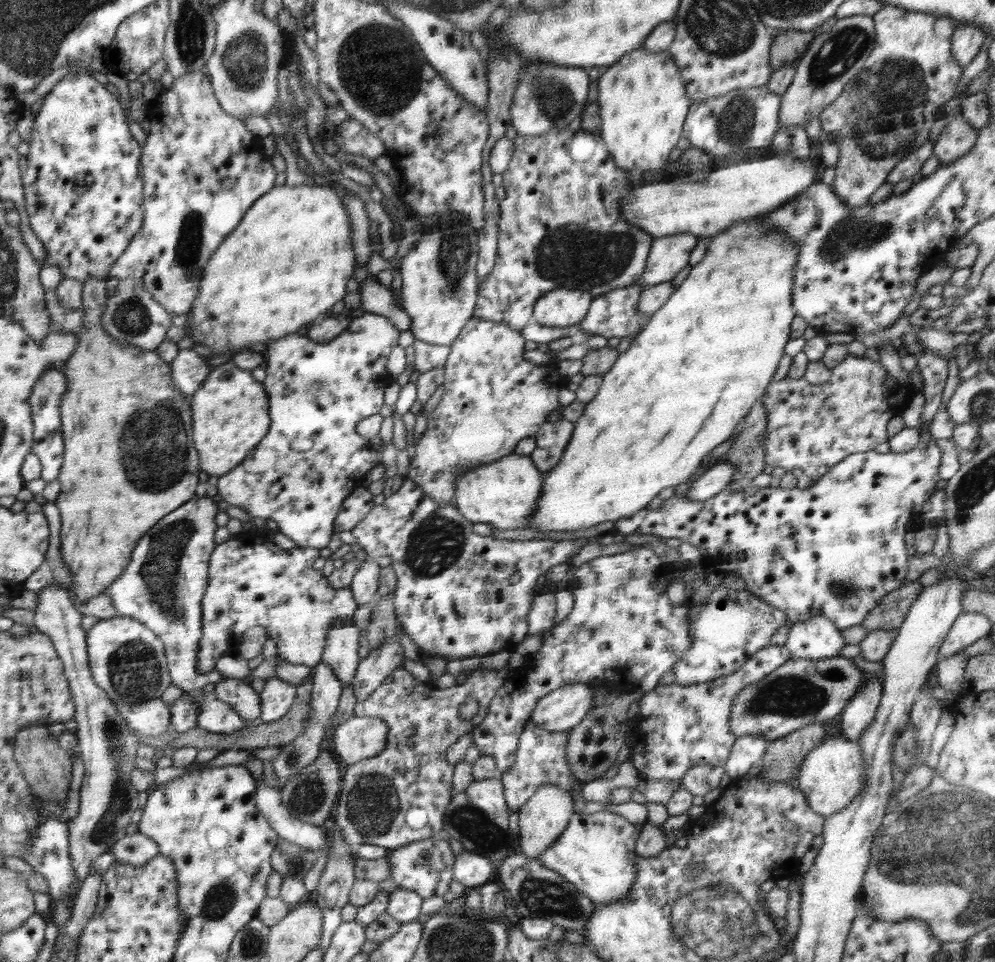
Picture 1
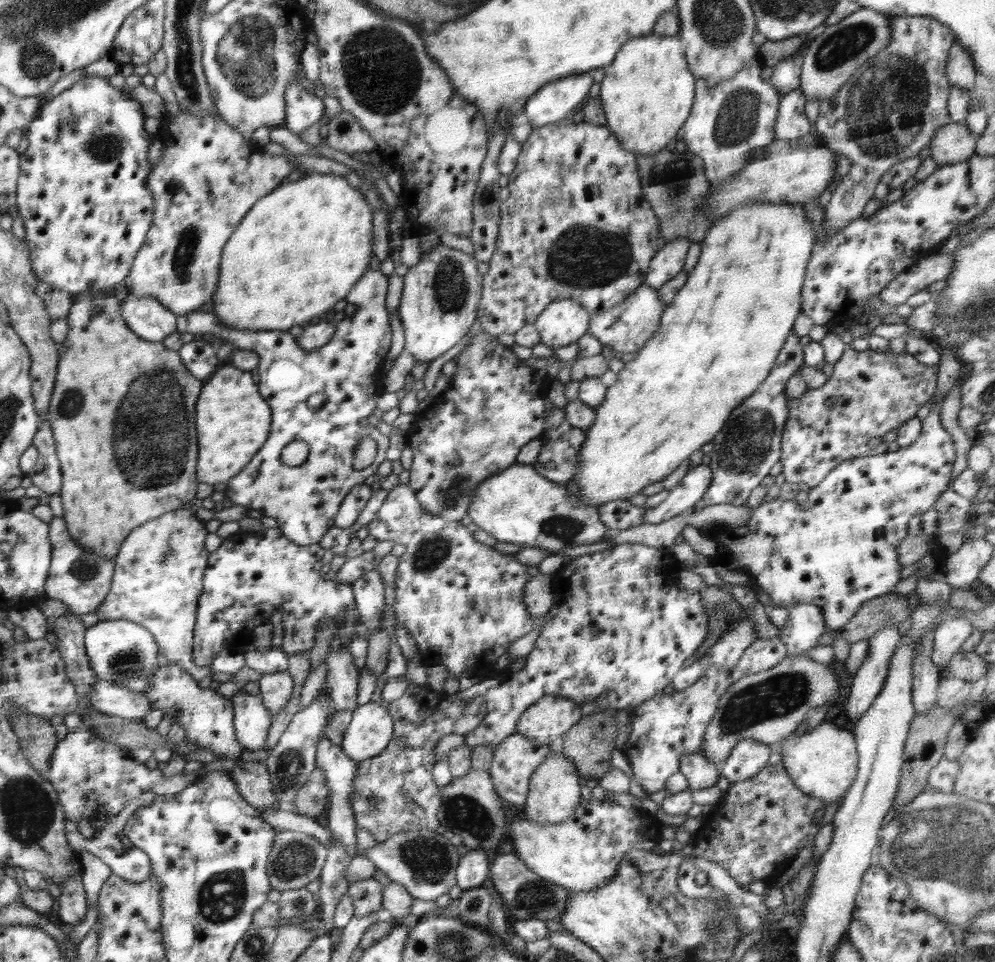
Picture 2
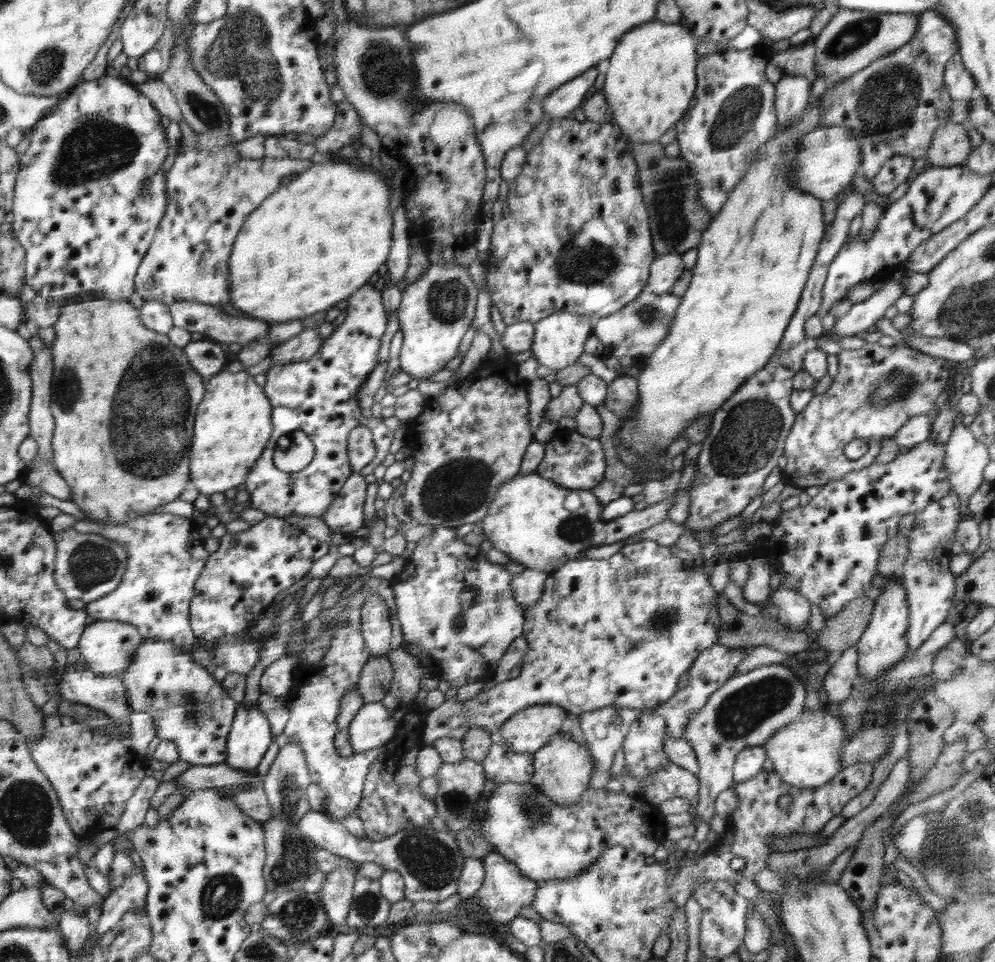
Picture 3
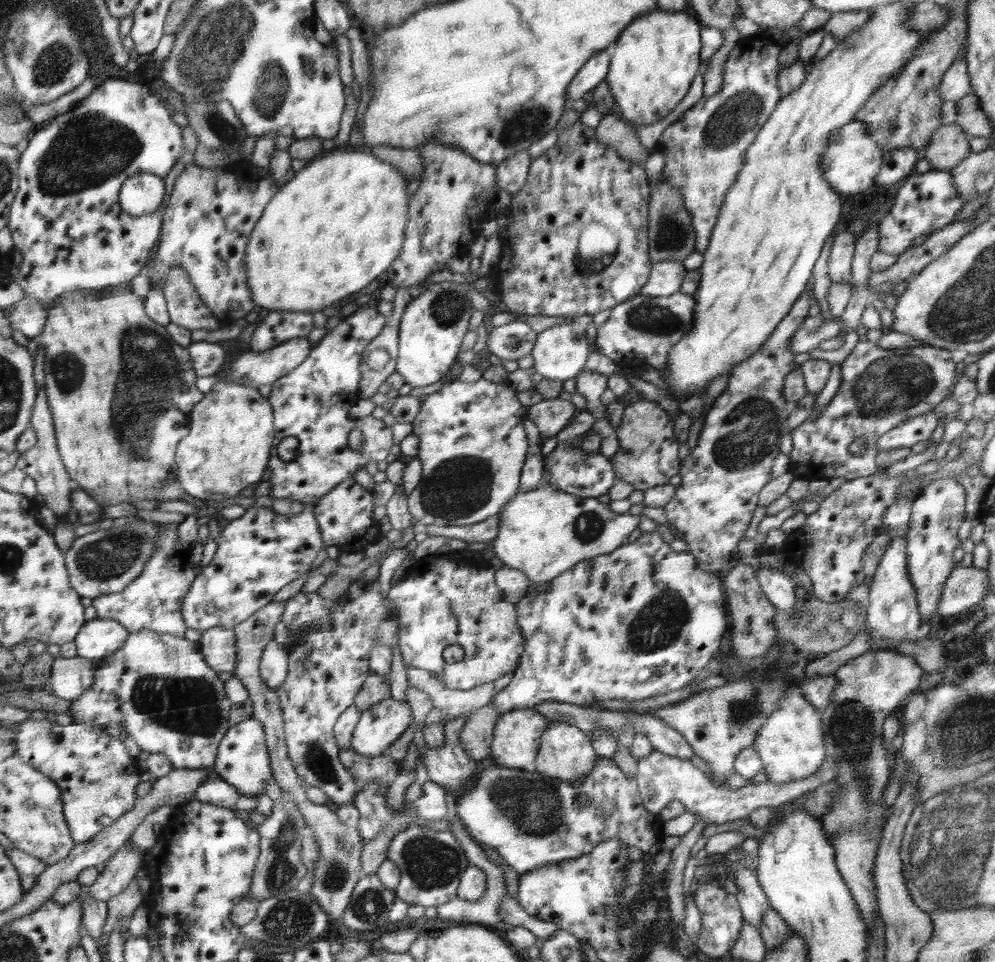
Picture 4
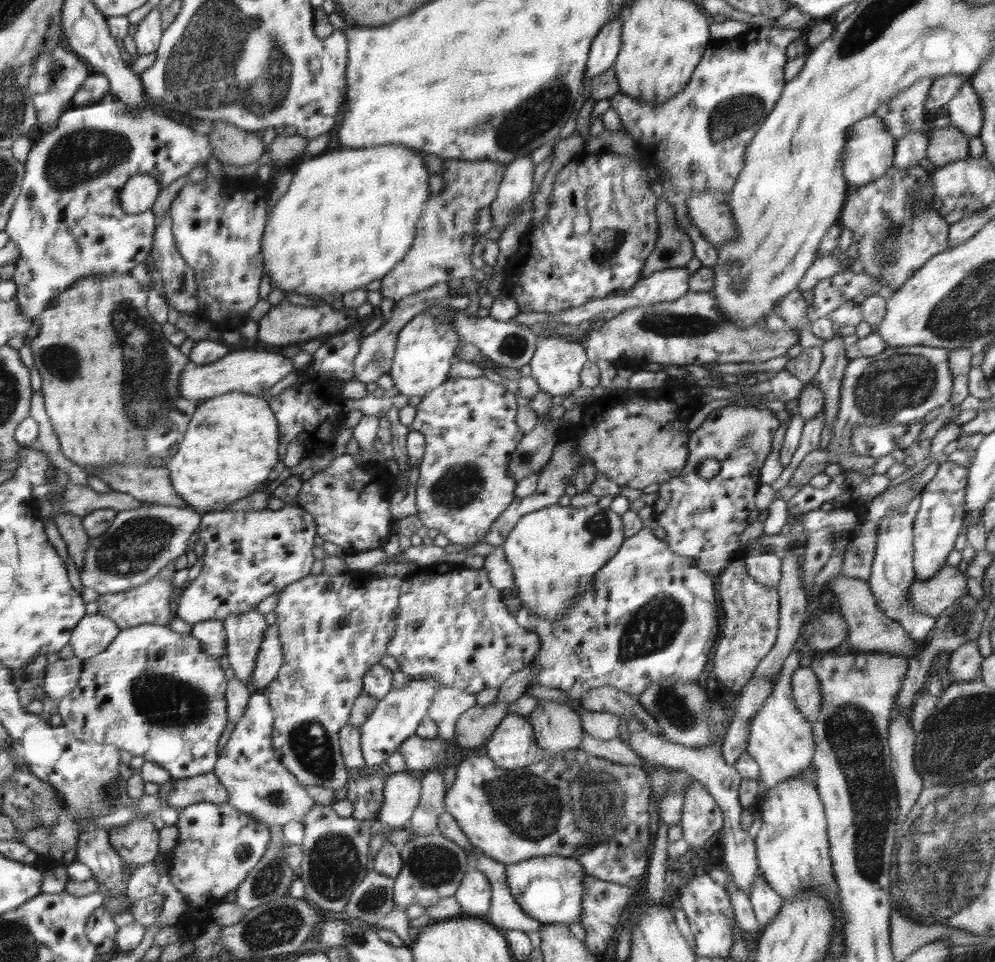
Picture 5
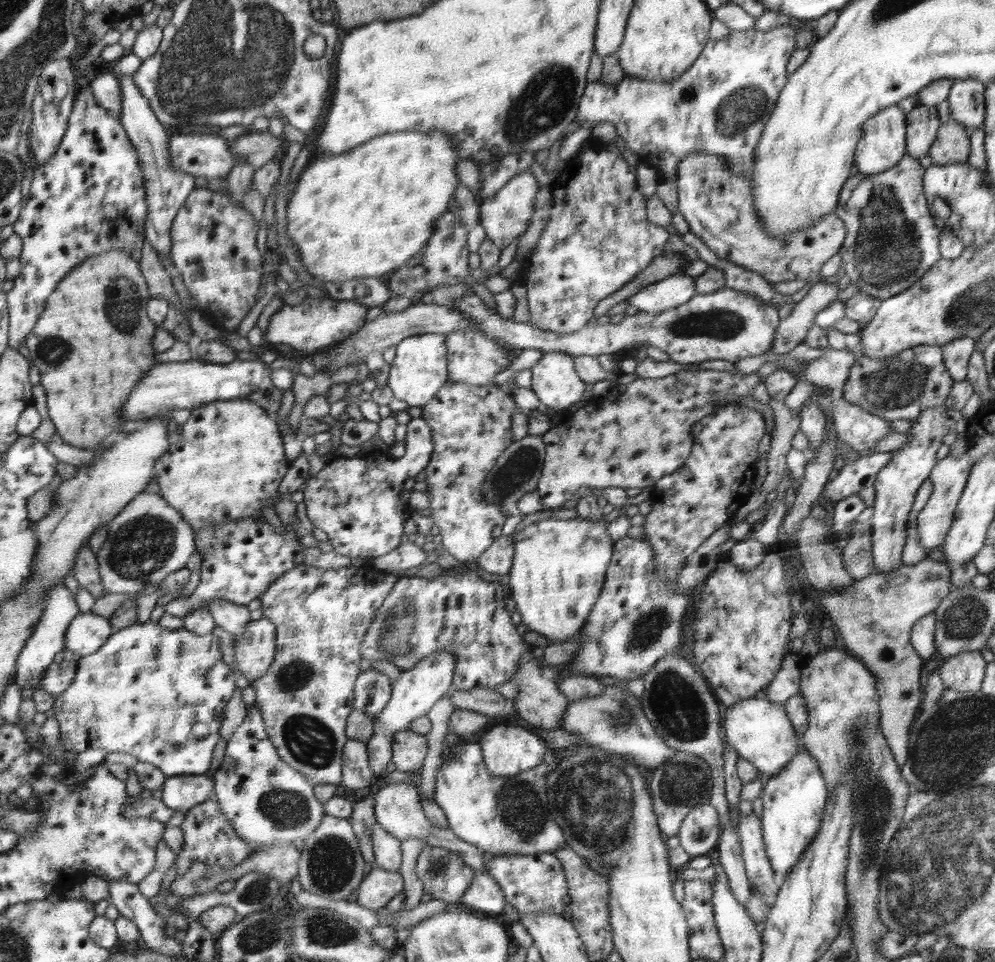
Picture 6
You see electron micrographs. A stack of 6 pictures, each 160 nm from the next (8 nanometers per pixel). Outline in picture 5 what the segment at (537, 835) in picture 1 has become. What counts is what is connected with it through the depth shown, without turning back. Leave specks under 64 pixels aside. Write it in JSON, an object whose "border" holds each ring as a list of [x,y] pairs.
{"border":[[[539,700],[536,711],[528,718],[538,740],[539,759],[565,756],[577,750],[583,740],[582,720],[572,706]]]}

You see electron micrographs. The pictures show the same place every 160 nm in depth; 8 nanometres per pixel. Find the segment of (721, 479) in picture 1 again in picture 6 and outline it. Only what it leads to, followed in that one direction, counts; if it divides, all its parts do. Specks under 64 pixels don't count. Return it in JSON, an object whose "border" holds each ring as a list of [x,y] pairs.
{"border":[[[582,517],[567,520],[542,518],[513,535],[515,549],[509,583],[517,606],[515,615],[519,618],[518,622],[525,624],[530,631],[542,634],[553,644],[572,641],[580,634],[602,592],[605,574],[614,552],[612,539],[606,531],[608,524],[605,518],[599,521]]]}

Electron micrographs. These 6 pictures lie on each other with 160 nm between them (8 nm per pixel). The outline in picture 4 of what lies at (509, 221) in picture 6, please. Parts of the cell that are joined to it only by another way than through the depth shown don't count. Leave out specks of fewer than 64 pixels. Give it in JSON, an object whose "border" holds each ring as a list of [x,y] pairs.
{"border":[[[527,151],[516,153],[514,157],[507,158],[507,161],[499,166],[500,190],[506,191],[511,196],[518,194],[524,184],[527,184],[532,159],[528,156]]]}

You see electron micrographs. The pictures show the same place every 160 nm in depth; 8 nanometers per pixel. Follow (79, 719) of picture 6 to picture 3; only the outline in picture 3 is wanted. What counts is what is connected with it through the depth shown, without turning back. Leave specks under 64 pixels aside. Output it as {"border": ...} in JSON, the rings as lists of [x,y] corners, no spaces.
{"border":[[[143,639],[134,662],[119,677],[126,688],[125,699],[130,710],[150,715],[156,736],[176,744],[179,760],[202,766],[227,760],[227,740],[239,704],[230,698],[220,682],[214,680],[212,686],[212,676],[179,644]]]}

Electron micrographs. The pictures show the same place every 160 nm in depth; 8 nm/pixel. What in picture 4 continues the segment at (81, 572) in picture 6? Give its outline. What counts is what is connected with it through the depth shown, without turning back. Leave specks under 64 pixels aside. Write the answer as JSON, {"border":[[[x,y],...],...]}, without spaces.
{"border":[[[42,386],[38,390],[31,418],[37,442],[32,449],[23,452],[18,460],[18,468],[35,480],[39,498],[42,499],[45,506],[54,512],[58,518],[58,523],[70,523],[65,515],[69,508],[72,508],[72,492],[76,488],[76,482],[70,477],[69,471],[64,466],[62,455],[59,453],[58,440],[55,438],[54,415],[50,414],[51,408],[48,404],[50,403],[46,398],[45,388]]]}

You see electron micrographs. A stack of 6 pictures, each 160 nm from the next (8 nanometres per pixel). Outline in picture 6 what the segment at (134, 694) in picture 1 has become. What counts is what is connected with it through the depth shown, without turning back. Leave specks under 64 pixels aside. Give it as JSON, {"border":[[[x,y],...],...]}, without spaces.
{"border":[[[92,612],[77,614],[66,629],[66,645],[64,648],[81,658],[96,653],[114,632],[111,621]]]}

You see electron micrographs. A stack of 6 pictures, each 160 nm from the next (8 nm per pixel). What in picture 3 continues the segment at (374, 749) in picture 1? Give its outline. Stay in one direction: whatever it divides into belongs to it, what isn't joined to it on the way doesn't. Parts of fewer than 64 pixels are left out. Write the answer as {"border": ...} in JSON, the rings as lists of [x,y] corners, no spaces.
{"border":[[[382,701],[363,704],[347,729],[347,732],[349,733],[349,749],[351,749],[351,753],[358,753],[372,750],[372,748],[378,748],[378,746],[382,746],[390,741],[398,730],[399,720],[396,720],[395,712],[390,710],[390,708],[384,707]]]}

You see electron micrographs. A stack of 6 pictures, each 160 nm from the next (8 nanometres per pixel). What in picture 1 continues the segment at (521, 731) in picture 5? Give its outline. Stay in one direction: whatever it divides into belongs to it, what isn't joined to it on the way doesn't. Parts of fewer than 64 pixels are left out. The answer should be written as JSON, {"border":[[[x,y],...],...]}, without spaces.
{"border":[[[587,684],[563,686],[538,702],[530,720],[544,731],[569,732],[592,710],[593,698]]]}

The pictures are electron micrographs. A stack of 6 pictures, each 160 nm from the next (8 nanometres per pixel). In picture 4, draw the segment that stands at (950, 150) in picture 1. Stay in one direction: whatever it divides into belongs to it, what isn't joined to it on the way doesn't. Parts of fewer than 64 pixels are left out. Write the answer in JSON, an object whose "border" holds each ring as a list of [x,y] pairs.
{"border":[[[956,123],[940,125],[931,136],[925,158],[932,169],[950,171],[971,153],[969,139]]]}

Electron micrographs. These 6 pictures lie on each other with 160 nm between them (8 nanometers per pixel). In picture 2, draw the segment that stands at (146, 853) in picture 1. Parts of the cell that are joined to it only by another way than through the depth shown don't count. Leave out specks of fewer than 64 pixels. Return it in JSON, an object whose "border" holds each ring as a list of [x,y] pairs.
{"border":[[[145,792],[136,798],[132,798],[132,800],[128,800],[128,802],[124,804],[124,808],[122,808],[116,816],[109,817],[106,826],[91,839],[84,837],[80,831],[77,830],[76,822],[66,819],[64,823],[66,839],[69,839],[69,843],[76,853],[80,850],[86,850],[86,852],[94,854],[94,856],[103,860],[111,868],[111,871],[114,874],[120,875],[120,878],[133,883],[145,881],[146,877],[151,875],[151,862],[149,856],[144,850],[138,848],[136,845],[132,845],[130,848],[124,847],[117,834],[123,831],[123,828],[132,813],[139,807],[150,806],[150,804],[153,803],[155,796],[156,795],[153,792]]]}

